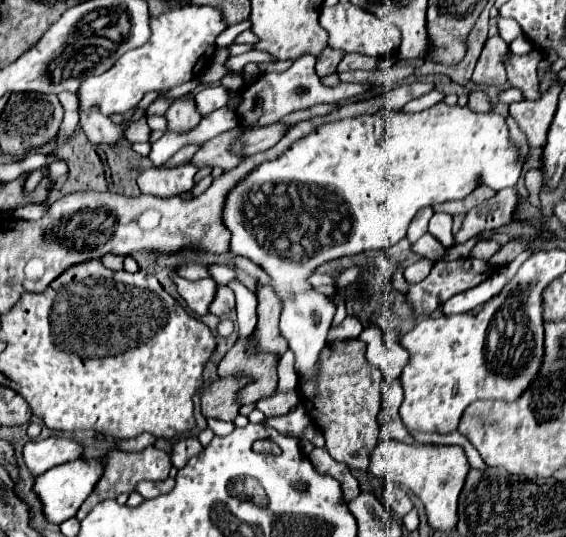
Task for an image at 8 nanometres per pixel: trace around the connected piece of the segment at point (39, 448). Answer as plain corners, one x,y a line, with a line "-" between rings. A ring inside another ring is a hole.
49,437
43,441
29,441
23,447
23,461
31,475
41,475
51,467
73,461
81,455
81,447
69,439

